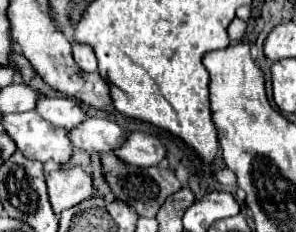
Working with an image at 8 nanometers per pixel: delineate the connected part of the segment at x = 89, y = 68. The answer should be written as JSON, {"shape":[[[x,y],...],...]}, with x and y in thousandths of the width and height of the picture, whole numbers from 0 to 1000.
{"shape":[[[243,190],[243,224],[250,224],[250,259],[257,259],[257,276],[270,284],[277,310],[324,310],[331,267],[324,267],[318,224],[297,198]]]}

